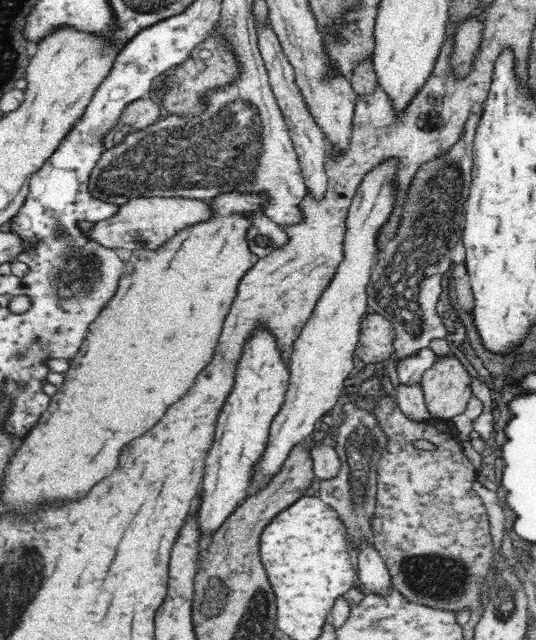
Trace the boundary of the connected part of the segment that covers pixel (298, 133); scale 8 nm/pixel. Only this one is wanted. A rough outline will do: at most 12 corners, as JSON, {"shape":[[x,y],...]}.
{"shape":[[257,28],[307,191],[327,189],[327,143],[272,28]]}

